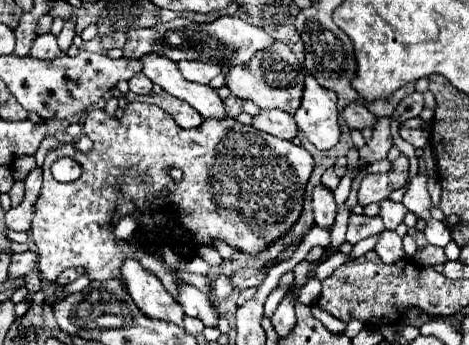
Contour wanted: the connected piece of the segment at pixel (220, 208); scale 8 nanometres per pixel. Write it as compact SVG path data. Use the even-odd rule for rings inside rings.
M129 102L125 106L123 118L111 118L103 110L91 110L85 122L87 122L87 136L93 140L93 148L85 154L79 152L73 142L63 142L59 148L47 152L43 164L43 190L37 202L31 236L39 252L39 266L37 266L39 278L49 284L57 284L59 274L71 266L81 266L89 276L89 280L101 282L115 278L123 282L121 276L123 260L135 258L143 264L145 270L149 270L163 282L165 290L173 298L177 298L179 282L175 282L175 274L167 270L159 260L163 254L163 250L159 248L161 244L175 248L187 260L199 256L199 252L197 250L183 252L181 246L185 248L199 248L201 244L213 246L213 240L221 240L249 256L257 256L259 252L269 248L275 240L285 236L295 226L295 222L303 212L305 186L309 182L315 162L305 148L295 146L289 140L281 140L265 132L255 132L253 126L239 126L239 122L233 118L225 118L223 122L205 120L195 130L183 130L159 106L139 104L139 102L133 104ZM63 156L71 156L81 164L83 174L77 182L61 184L53 180L51 166L55 160ZM167 166L179 166L183 170L183 180L173 182L167 176ZM123 216L133 216L139 224L135 244L141 254L133 254L133 250L117 248L117 238L113 236L113 230Z

